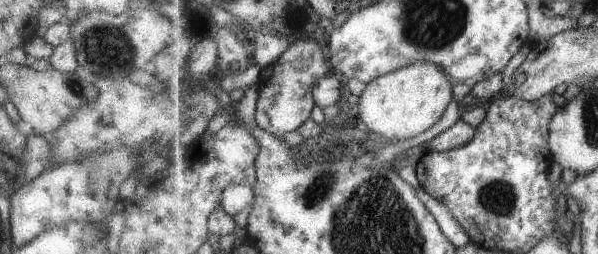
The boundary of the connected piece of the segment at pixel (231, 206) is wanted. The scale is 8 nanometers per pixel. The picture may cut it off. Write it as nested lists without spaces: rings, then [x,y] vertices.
[[[246,184],[229,185],[223,193],[221,203],[227,213],[238,222],[239,227],[246,227],[255,204],[253,186]]]

